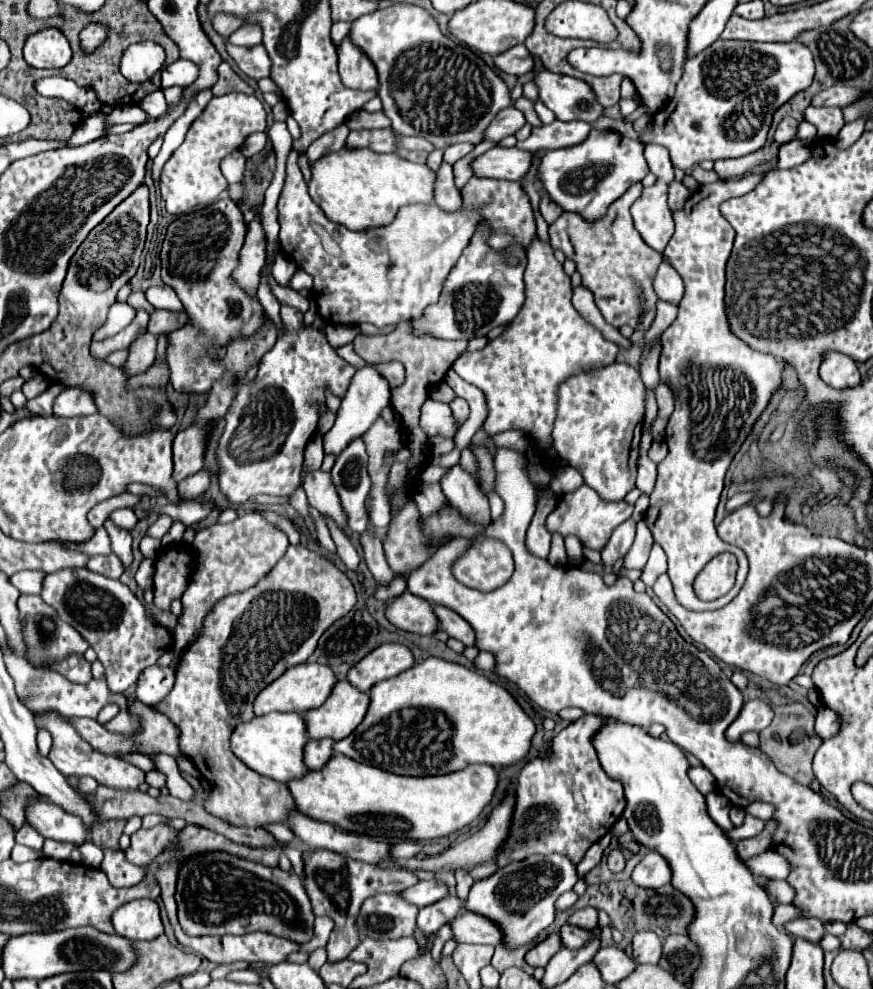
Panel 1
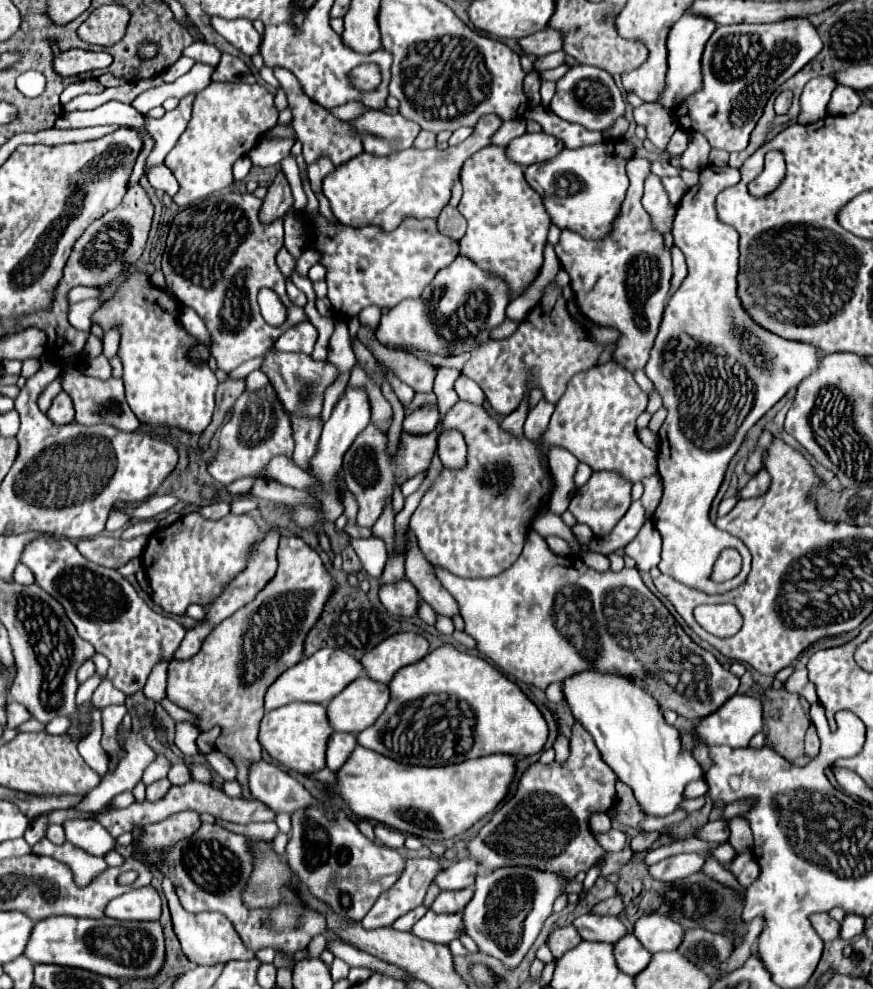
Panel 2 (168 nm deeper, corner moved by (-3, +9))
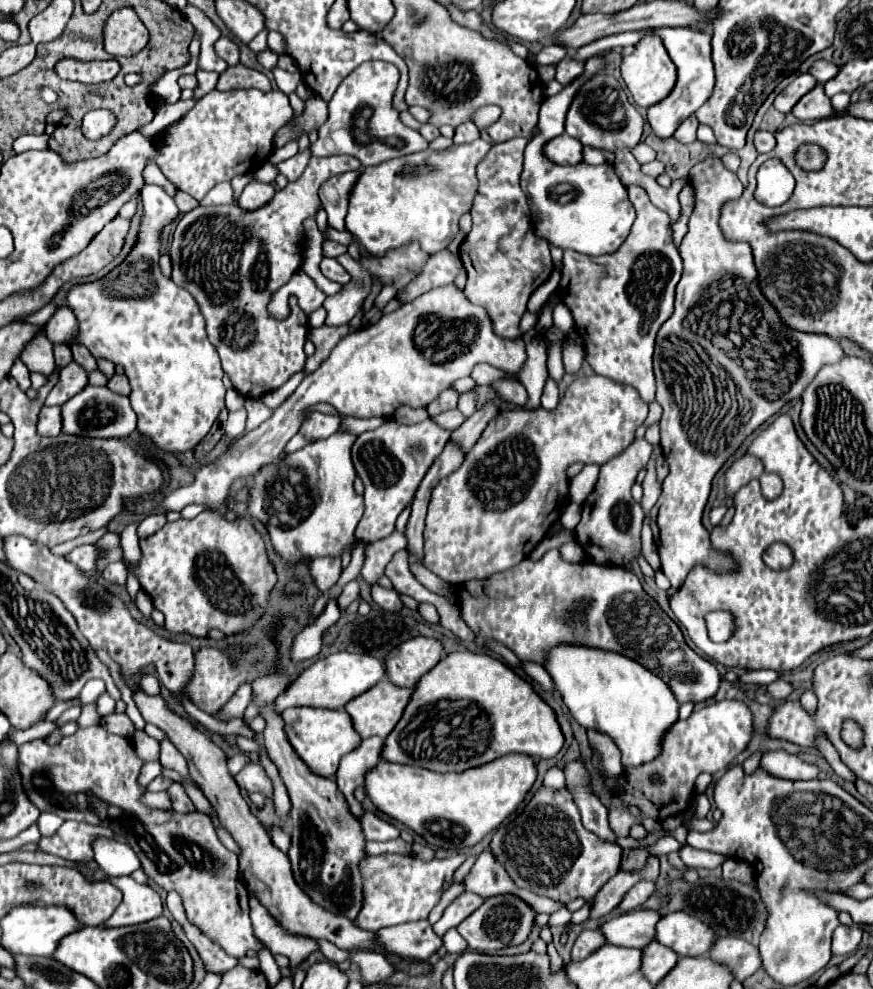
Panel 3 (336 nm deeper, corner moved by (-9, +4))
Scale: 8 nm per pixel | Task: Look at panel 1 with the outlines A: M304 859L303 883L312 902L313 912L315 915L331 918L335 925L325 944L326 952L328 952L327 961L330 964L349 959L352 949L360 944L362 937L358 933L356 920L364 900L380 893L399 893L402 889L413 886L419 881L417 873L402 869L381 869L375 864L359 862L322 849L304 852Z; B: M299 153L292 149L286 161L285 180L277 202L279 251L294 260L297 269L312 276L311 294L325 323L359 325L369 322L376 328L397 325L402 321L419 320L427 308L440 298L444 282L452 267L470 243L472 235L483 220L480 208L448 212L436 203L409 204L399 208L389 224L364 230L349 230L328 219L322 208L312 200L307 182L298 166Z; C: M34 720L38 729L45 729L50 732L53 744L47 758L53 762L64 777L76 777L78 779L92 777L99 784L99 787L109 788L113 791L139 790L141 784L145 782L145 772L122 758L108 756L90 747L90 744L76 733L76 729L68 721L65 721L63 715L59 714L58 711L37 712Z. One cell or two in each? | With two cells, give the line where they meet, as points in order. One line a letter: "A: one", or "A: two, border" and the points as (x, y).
A: one
B: one
C: one

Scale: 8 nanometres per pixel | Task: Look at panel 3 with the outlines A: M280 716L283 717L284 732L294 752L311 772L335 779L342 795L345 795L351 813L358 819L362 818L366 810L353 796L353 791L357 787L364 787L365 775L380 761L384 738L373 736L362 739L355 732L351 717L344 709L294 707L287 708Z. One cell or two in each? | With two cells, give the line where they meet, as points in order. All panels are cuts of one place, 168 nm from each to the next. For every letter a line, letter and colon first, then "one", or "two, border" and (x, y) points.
A: two, border (361, 738), (358, 744), (339, 761), (334, 778)

